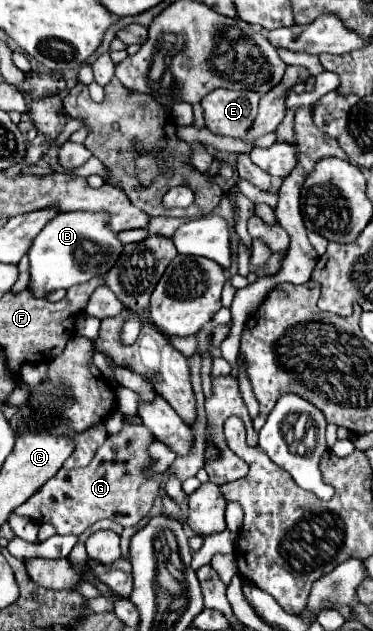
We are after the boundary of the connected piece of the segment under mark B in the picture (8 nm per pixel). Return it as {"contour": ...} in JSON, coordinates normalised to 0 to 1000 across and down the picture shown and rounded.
{"contour":[[[188,334],[155,338],[91,379],[75,407],[80,407],[80,461],[97,471],[113,471],[145,458],[182,458],[209,448],[231,448],[247,439],[284,436],[306,423],[316,404],[327,401],[327,385],[306,366],[290,360],[295,338],[241,338],[241,334]]]}

